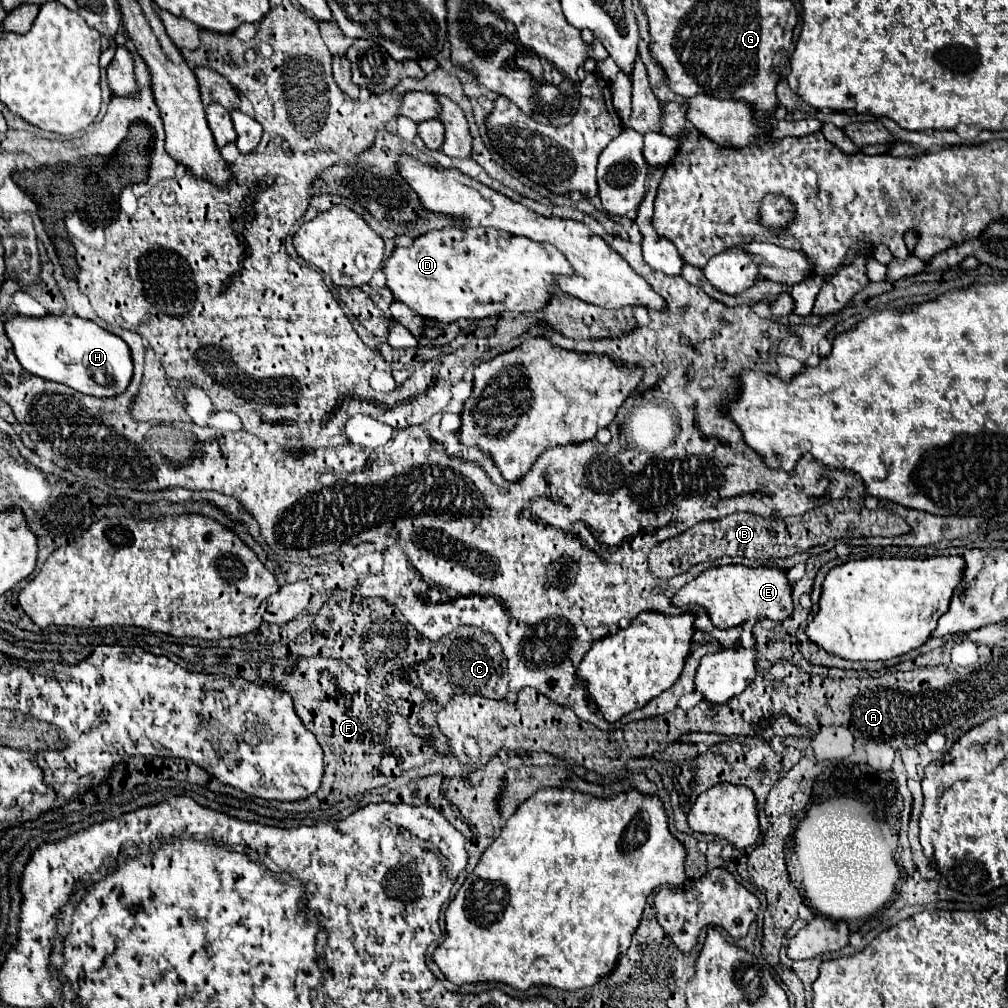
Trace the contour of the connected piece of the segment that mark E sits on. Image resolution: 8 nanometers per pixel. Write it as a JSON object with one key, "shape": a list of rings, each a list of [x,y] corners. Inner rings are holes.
{"shape":[[[718,566],[704,570],[698,578],[682,586],[672,596],[674,606],[688,606],[696,604],[702,606],[712,624],[716,628],[732,628],[740,626],[750,618],[770,618],[770,620],[784,620],[792,614],[792,588],[786,580],[784,570],[778,568],[748,568],[748,566]]]}

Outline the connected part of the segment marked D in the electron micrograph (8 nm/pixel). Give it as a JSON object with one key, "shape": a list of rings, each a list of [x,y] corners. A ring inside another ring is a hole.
{"shape":[[[446,226],[416,238],[412,246],[396,248],[384,262],[382,272],[386,274],[386,284],[396,300],[408,304],[424,318],[456,322],[460,318],[480,320],[488,316],[500,316],[504,312],[540,312],[554,294],[552,288],[556,286],[556,276],[572,276],[574,268],[566,256],[548,242],[534,242],[530,238],[512,236],[496,228]]]}

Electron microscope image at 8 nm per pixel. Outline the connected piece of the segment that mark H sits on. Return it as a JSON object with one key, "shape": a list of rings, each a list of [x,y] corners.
{"shape":[[[16,316],[6,322],[6,334],[14,346],[18,362],[34,376],[44,380],[66,384],[82,394],[98,398],[114,398],[124,394],[128,388],[134,362],[130,356],[128,344],[80,316],[44,316],[44,318],[26,318]]]}

